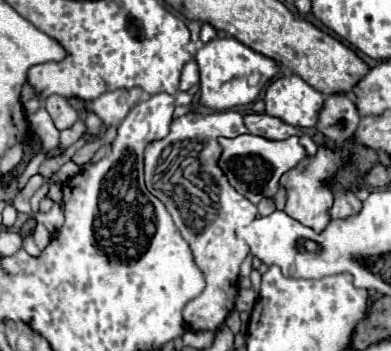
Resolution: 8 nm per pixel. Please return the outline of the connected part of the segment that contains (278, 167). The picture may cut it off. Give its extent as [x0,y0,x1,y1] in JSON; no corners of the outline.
[219,133,305,205]

